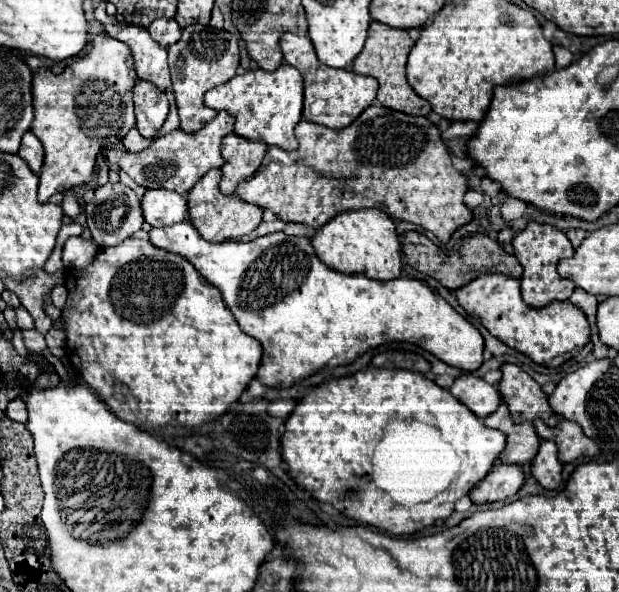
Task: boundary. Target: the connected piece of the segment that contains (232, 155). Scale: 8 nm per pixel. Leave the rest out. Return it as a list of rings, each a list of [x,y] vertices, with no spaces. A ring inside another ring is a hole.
[[[230,133],[222,139],[222,157],[224,157],[224,165],[222,165],[222,181],[220,181],[220,191],[224,195],[232,195],[236,185],[242,179],[252,177],[266,153],[266,145],[262,141],[248,141],[244,137],[238,137],[236,133]]]

